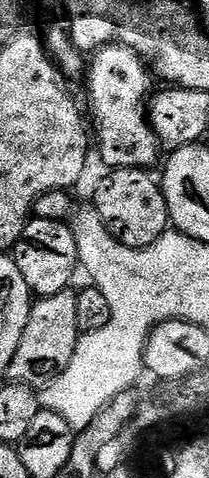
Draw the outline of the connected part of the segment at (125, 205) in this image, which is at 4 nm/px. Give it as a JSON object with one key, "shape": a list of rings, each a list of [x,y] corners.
{"shape":[[[143,168],[134,170],[112,169],[99,182],[93,205],[111,235],[121,244],[134,250],[151,246],[163,234],[168,233],[171,217],[162,185],[150,178]]]}

